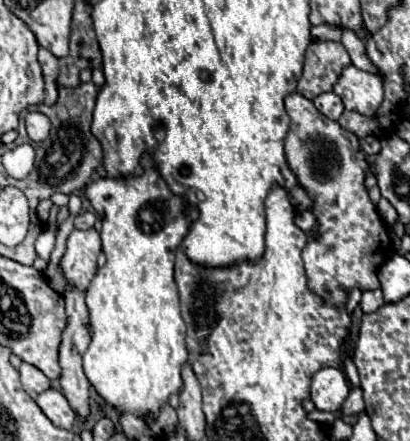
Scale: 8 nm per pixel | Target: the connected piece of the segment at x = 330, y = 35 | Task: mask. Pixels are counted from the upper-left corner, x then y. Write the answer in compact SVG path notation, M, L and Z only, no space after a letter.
M317 25L311 27L311 39L313 41L339 41L341 39L341 29L333 27L333 25Z

